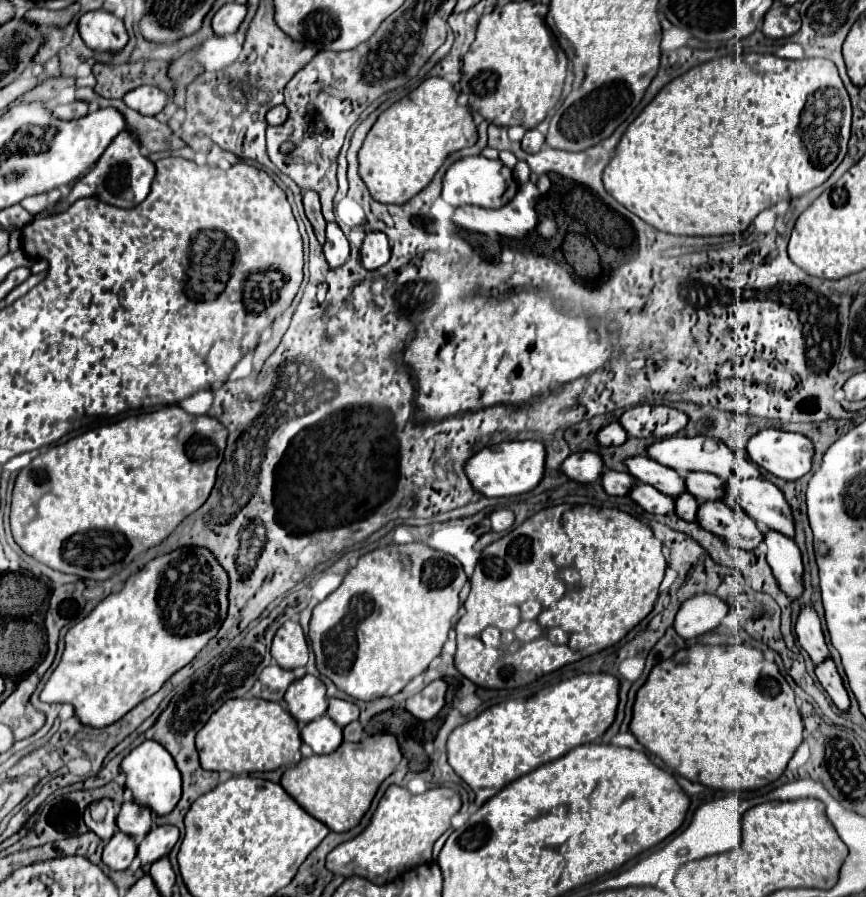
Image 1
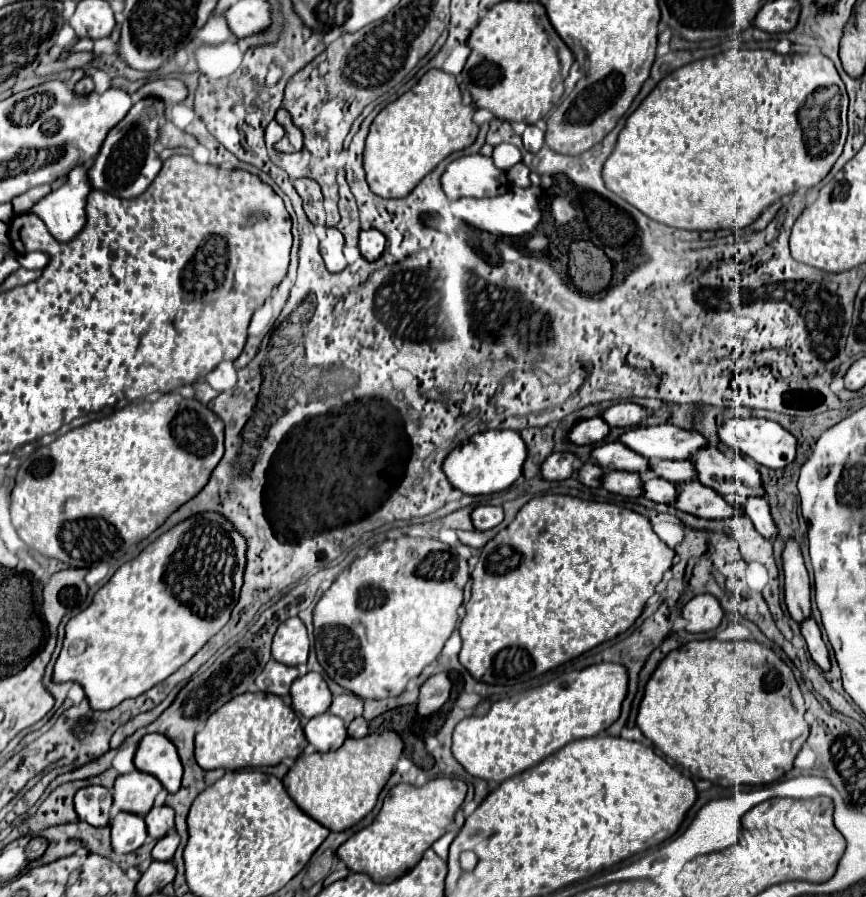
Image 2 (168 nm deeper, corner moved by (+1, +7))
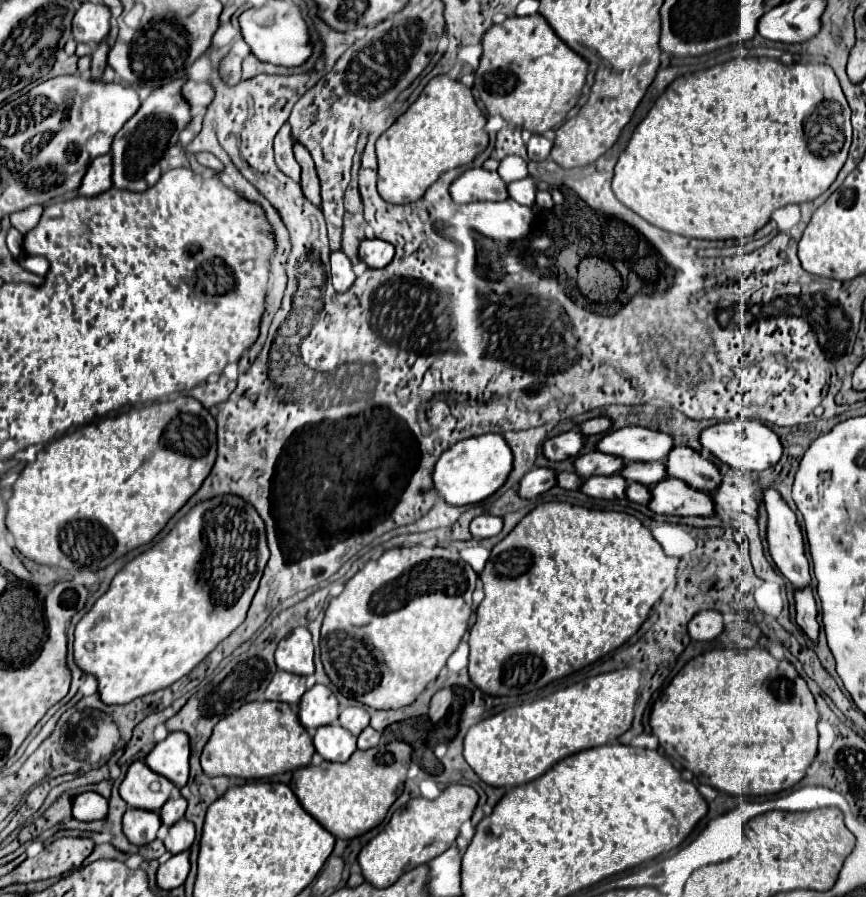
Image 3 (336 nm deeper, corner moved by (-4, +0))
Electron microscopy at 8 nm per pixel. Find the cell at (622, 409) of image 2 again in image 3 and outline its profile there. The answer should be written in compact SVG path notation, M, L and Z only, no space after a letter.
M605 416L591 418L591 420L587 420L587 422L581 424L581 432L587 434L587 436L591 436L591 434L603 434L603 432L609 432L611 428L613 428L613 422L609 418L605 418Z

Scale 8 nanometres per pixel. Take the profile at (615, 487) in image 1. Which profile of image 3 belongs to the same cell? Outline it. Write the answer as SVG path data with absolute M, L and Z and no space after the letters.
M561 472L557 474L557 484L561 488L567 488L567 490L579 490L581 488L581 476L575 474L575 472Z

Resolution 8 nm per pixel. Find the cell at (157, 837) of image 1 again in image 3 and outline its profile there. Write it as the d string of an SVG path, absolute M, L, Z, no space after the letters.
M179 796L179 798L171 798L165 802L165 806L161 808L159 816L161 816L161 822L163 826L173 826L175 822L179 822L183 816L185 816L185 808L187 808L187 802Z

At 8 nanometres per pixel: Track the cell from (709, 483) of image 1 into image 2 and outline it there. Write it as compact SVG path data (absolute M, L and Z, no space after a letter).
M662 459L662 461L654 461L650 465L650 469L658 477L662 477L670 483L684 483L684 479L694 479L696 477L696 471L692 471L690 461L666 461L666 459Z

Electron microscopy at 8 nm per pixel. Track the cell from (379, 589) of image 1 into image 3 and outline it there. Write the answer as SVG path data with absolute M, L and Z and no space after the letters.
M439 546L393 548L379 560L367 562L345 582L345 590L333 598L325 610L321 628L321 662L331 682L337 684L343 696L375 710L391 710L411 704L425 690L427 682L439 676L447 658L459 646L471 616L475 580L477 574L459 552Z

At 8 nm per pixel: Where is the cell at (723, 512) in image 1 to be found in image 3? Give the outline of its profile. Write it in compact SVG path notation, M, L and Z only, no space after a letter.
M667 478L655 484L651 488L651 494L653 498L649 502L649 508L659 514L667 514L667 516L713 516L715 514L715 502L711 500L711 496L705 492L693 490L691 486L685 486L685 482L681 482L679 478Z

